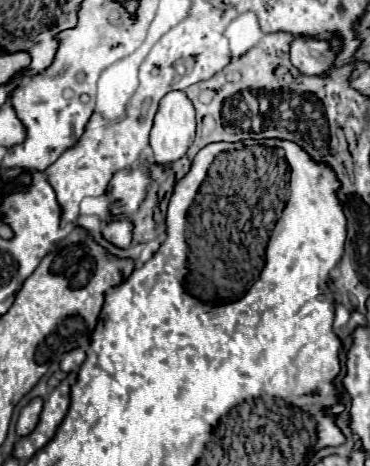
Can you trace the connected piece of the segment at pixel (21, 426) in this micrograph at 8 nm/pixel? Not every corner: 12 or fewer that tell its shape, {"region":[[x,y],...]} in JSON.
{"region":[[35,398],[21,410],[17,436],[25,438],[37,426],[43,400]]}

